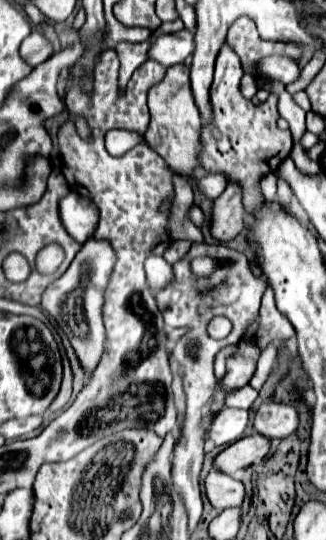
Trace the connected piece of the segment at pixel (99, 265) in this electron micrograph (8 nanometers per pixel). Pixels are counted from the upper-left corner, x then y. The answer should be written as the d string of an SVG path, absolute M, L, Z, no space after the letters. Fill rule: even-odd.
M89 237L79 249L79 253L75 255L65 275L47 287L43 301L41 301L41 307L47 309L55 317L59 327L67 333L81 365L89 373L97 367L101 353L103 353L105 327L103 327L101 313L103 313L103 301L105 301L105 287L109 283L109 275L113 271L115 259L117 255L107 239Z

